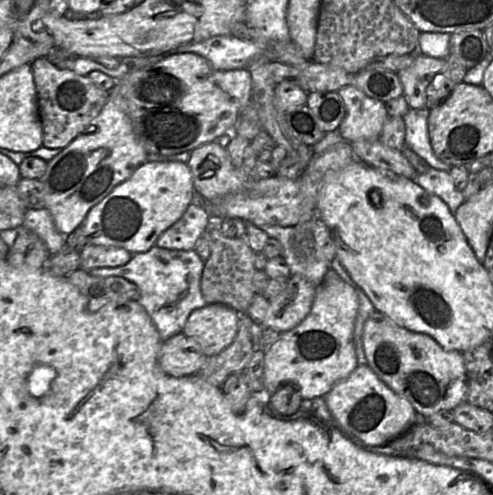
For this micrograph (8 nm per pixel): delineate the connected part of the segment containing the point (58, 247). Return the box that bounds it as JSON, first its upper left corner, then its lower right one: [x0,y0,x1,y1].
[21,208,65,255]

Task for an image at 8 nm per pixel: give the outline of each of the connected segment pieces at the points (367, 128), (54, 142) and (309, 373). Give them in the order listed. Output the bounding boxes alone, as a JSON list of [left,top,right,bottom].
[[338,85,388,143],[30,58,108,149],[264,268,359,399]]

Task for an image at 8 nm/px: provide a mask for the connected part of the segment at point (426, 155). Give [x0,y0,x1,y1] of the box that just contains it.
[403,107,453,172]

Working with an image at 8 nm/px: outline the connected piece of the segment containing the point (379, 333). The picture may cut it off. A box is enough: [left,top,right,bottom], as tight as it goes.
[362,310,467,419]

